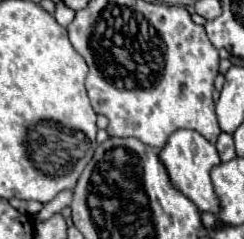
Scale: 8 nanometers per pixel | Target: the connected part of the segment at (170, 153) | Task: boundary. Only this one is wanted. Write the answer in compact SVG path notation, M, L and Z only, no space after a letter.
M179 129L171 135L171 139L167 141L167 145L163 147L163 151L159 153L159 159L163 161L163 165L167 167L167 173L171 177L171 183L181 191L185 193L197 207L201 213L213 213L217 215L221 211L221 205L219 205L219 199L213 191L213 185L211 185L211 169L217 167L221 161L219 161L219 155L217 155L217 149L215 145L211 145L203 135L199 135L197 131L191 131L191 129Z

